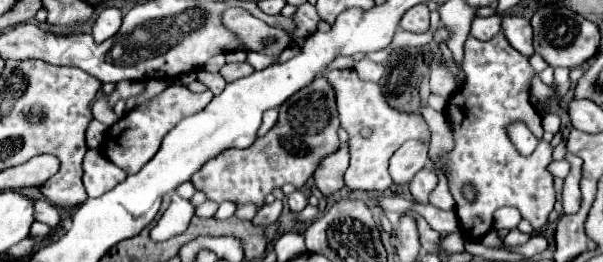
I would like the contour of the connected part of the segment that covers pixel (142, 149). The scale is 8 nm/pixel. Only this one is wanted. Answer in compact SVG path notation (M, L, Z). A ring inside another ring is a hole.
M170 85L166 91L162 91L156 99L140 105L139 107L127 113L122 119L112 125L108 133L111 134L112 139L116 139L116 143L124 149L124 151L106 151L106 157L116 163L116 165L122 165L122 169L132 175L132 173L138 173L138 169L142 169L142 165L146 165L146 161L150 161L158 147L160 147L160 141L162 137L174 129L184 117L188 115L194 115L198 113L200 109L204 109L210 99L214 95L210 91L204 91L204 93L192 93L190 89L186 89L184 85Z

